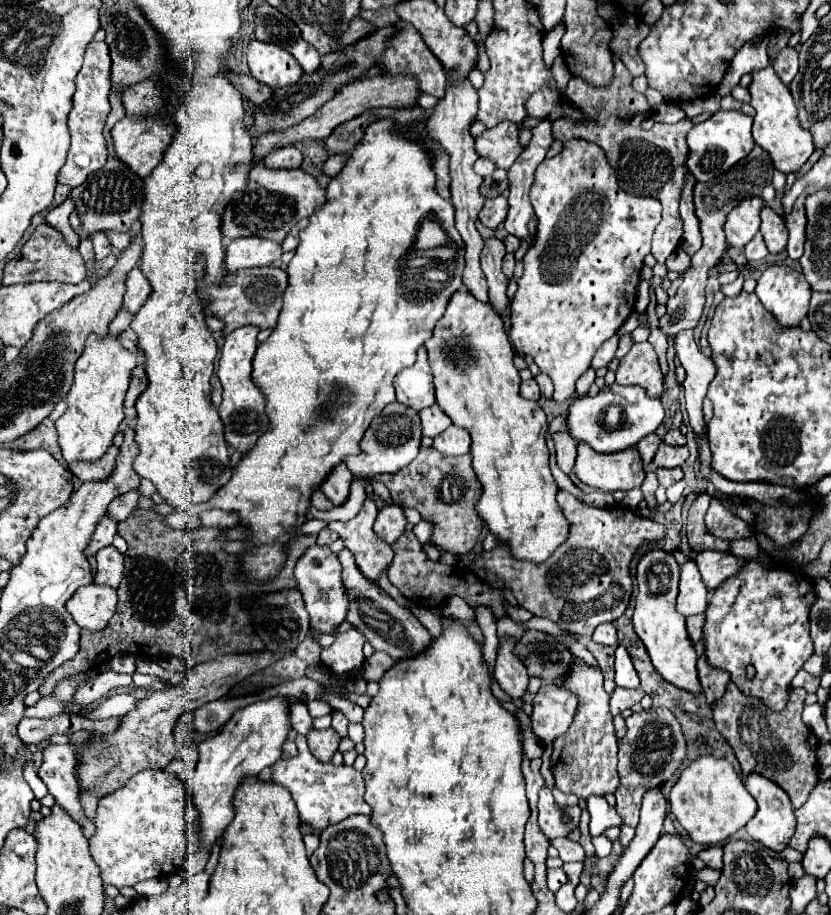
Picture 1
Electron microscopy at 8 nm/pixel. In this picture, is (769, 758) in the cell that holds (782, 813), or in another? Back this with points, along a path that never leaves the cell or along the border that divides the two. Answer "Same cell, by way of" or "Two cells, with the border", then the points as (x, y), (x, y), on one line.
Two cells, with the border (744, 778), (756, 773), (757, 775), (764, 776), (765, 779), (771, 780), (788, 794), (789, 801), (793, 809), (795, 809)

